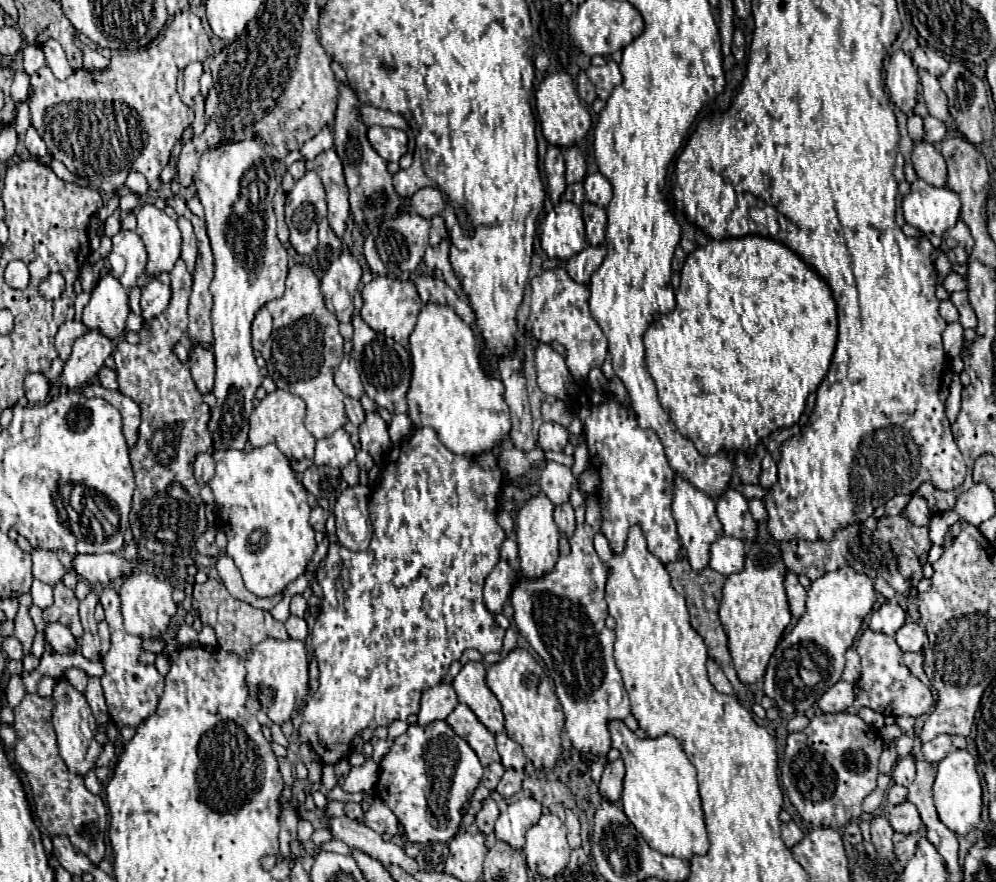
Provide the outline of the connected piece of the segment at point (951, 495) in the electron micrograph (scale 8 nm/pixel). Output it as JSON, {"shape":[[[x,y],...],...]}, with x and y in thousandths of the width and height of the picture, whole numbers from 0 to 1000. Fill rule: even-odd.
{"shape":[[[972,536],[972,539],[970,539],[970,545],[968,545],[962,554],[958,554],[958,557],[938,554],[938,559],[932,563],[932,575],[934,575],[934,579],[940,584],[940,582],[948,582],[948,579],[958,577],[958,575],[954,575],[954,570],[958,573],[958,570],[962,568],[962,563],[968,561],[976,550],[978,550],[978,548],[976,548],[976,536]]]}

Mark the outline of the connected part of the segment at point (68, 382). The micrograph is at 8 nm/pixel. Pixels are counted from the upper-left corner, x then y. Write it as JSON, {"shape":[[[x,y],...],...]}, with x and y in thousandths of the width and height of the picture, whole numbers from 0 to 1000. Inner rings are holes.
{"shape":[[[88,375],[76,384],[70,407],[64,412],[64,421],[56,432],[50,432],[54,443],[74,443],[86,439],[94,425],[104,416],[106,405],[112,400],[112,387],[98,375]]]}

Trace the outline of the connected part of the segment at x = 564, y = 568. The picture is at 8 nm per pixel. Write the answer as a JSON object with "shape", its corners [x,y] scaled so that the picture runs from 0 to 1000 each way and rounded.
{"shape":[[[590,593],[578,595],[571,610],[572,629],[562,632],[556,647],[542,659],[522,654],[512,675],[518,711],[546,747],[568,808],[568,831],[586,858],[596,854],[608,856],[612,851],[610,820],[633,811],[633,795],[614,745],[616,715],[606,711],[606,702],[610,700],[604,679],[608,647],[596,625],[594,611],[596,602]]]}

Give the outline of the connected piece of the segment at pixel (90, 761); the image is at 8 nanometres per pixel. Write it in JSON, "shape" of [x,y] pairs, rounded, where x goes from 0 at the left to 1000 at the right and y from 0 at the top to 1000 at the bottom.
{"shape":[[[58,770],[56,779],[54,779],[52,795],[56,799],[56,804],[54,804],[54,827],[56,827],[56,833],[58,833],[60,856],[62,856],[70,876],[86,881],[88,874],[96,872],[96,863],[102,854],[102,845],[94,838],[96,817],[94,817],[94,811],[92,811],[88,797],[86,797],[86,790],[82,786],[78,786],[68,772]]]}

